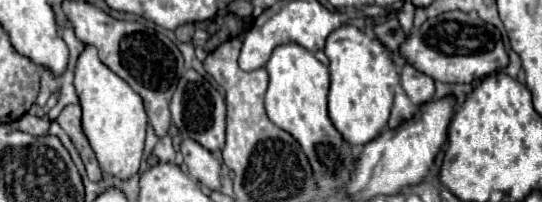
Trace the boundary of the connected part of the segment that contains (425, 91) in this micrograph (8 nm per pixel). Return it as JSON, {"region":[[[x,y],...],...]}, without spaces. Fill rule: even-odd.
{"region":[[[406,64],[402,68],[402,88],[414,106],[432,100],[434,96],[434,80],[428,74],[416,70],[412,64]]]}

